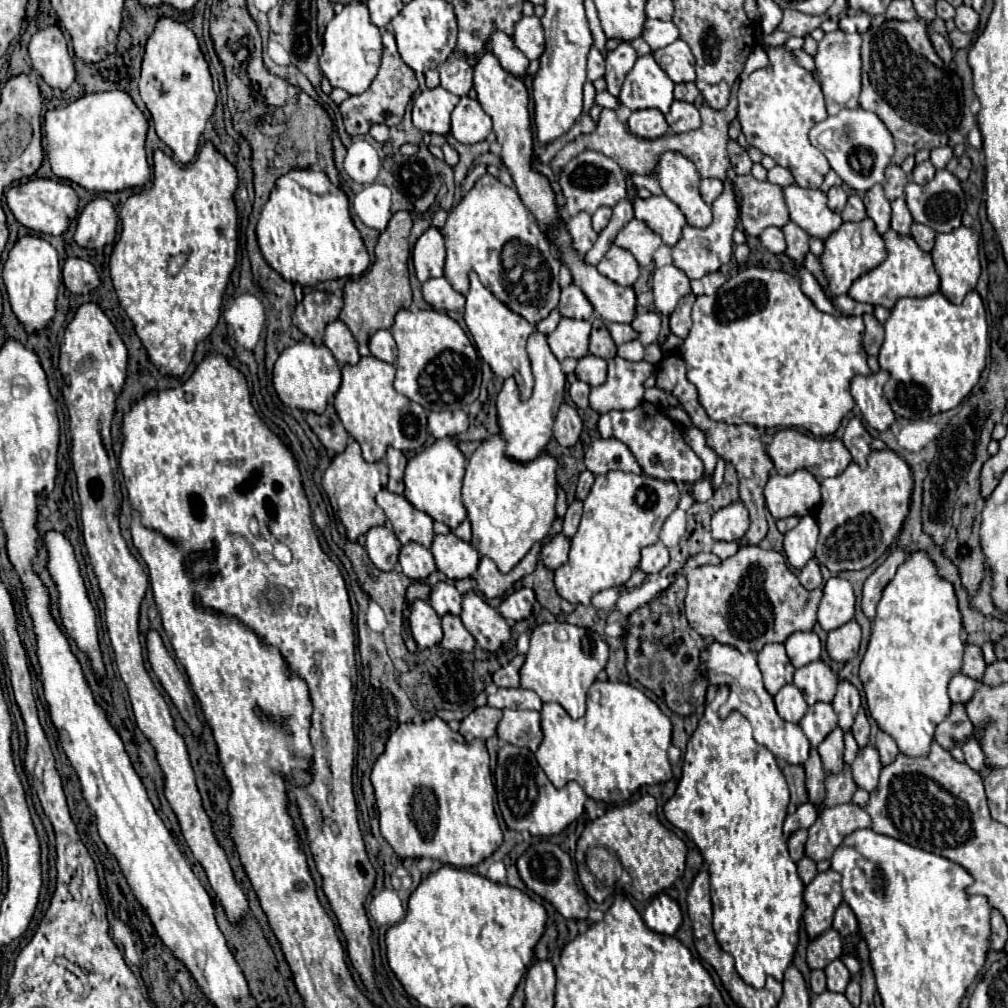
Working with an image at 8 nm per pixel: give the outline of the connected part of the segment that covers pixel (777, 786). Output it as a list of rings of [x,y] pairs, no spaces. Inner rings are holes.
[[[722,686],[714,700],[706,704],[702,718],[698,720],[698,728],[688,742],[676,794],[666,802],[664,814],[668,822],[694,840],[710,872],[714,932],[720,948],[734,958],[736,970],[746,984],[764,988],[768,976],[778,982],[784,980],[784,970],[790,966],[798,948],[800,920],[806,910],[802,900],[804,882],[796,872],[796,864],[788,854],[786,838],[782,834],[786,806],[790,800],[786,778],[780,772],[774,754],[752,738],[752,726],[740,712],[732,712],[726,720],[718,718],[718,708],[726,702],[726,698],[728,688]]]

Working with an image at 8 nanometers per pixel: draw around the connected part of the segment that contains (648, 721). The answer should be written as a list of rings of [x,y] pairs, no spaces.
[[[596,680],[588,690],[586,714],[580,720],[566,716],[560,704],[544,704],[540,714],[544,740],[536,750],[536,760],[556,788],[578,782],[598,802],[624,804],[638,788],[672,778],[668,760],[672,724],[648,696],[630,684]]]

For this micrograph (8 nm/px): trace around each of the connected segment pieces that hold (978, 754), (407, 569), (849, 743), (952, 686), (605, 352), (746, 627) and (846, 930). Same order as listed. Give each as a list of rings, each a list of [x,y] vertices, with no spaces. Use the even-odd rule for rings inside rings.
[[[966,738],[964,740],[964,746],[962,746],[962,752],[964,752],[966,764],[970,768],[974,768],[982,776],[988,774],[988,770],[984,766],[984,750],[982,750],[982,746],[980,746],[980,742],[976,738]]]
[[[408,542],[406,546],[402,546],[398,562],[400,562],[402,572],[410,580],[416,580],[416,582],[426,580],[436,570],[432,552],[428,548],[424,548],[424,546],[416,544],[416,542]]]
[[[848,730],[844,734],[844,742],[846,742],[846,748],[844,748],[844,760],[850,764],[858,752],[858,746],[856,746],[856,740],[852,738],[852,730]]]
[[[962,672],[954,674],[952,680],[950,680],[950,684],[948,684],[948,694],[950,694],[952,704],[956,704],[956,702],[966,704],[966,702],[972,698],[972,694],[974,694],[976,684],[978,684],[978,682],[976,682],[974,678],[968,678],[968,676],[962,674]]]
[[[602,320],[592,322],[592,334],[590,334],[590,354],[600,356],[604,360],[610,360],[616,356],[616,344],[612,342],[606,326]]]
[[[744,546],[734,556],[722,560],[720,564],[700,566],[700,568],[684,568],[684,576],[688,580],[688,594],[684,600],[686,618],[690,626],[704,640],[718,640],[722,644],[732,644],[738,650],[760,652],[764,644],[770,642],[786,642],[786,638],[800,630],[812,630],[816,622],[816,608],[822,598],[822,590],[804,590],[800,586],[796,574],[788,568],[786,558],[776,550],[762,550],[760,546]]]
[[[842,902],[840,908],[836,910],[832,928],[838,930],[842,938],[848,938],[848,936],[852,936],[852,934],[858,934],[858,922],[856,922],[856,916],[852,914],[852,910],[850,910],[850,906],[848,906],[846,902]]]

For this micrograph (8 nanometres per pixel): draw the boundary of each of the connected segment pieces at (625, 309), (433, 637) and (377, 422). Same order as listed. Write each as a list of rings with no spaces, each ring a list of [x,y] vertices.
[[[558,230],[558,232],[552,232],[554,236],[554,244],[556,248],[560,250],[562,254],[562,262],[566,262],[572,270],[572,276],[574,276],[574,282],[582,288],[582,292],[586,294],[586,298],[590,300],[590,304],[594,306],[594,310],[606,318],[608,322],[622,322],[622,324],[630,324],[636,316],[636,296],[634,296],[634,290],[632,288],[624,288],[624,286],[618,286],[616,282],[604,278],[602,274],[598,274],[598,270],[594,266],[586,266],[582,262],[582,258],[570,248],[570,236],[566,230]]]
[[[414,600],[410,604],[410,630],[420,650],[432,648],[442,640],[442,624],[432,606],[424,600]]]
[[[374,356],[360,358],[358,364],[342,368],[342,384],[334,396],[334,408],[348,434],[360,442],[366,462],[384,460],[388,446],[402,452],[418,452],[428,438],[424,408],[394,390],[394,376],[396,368]]]

